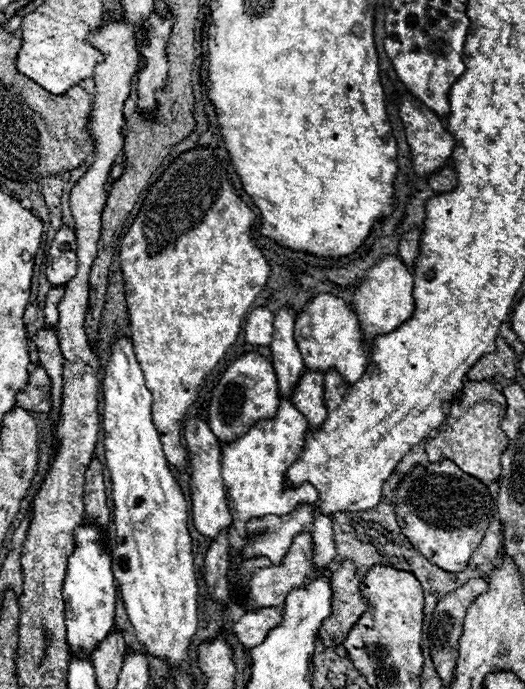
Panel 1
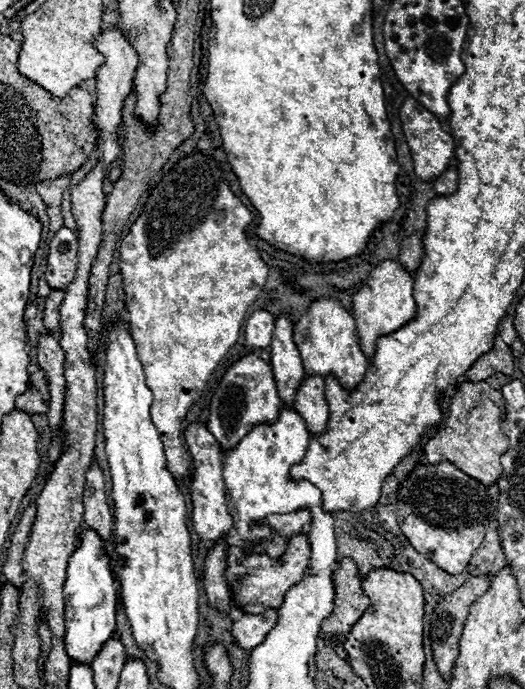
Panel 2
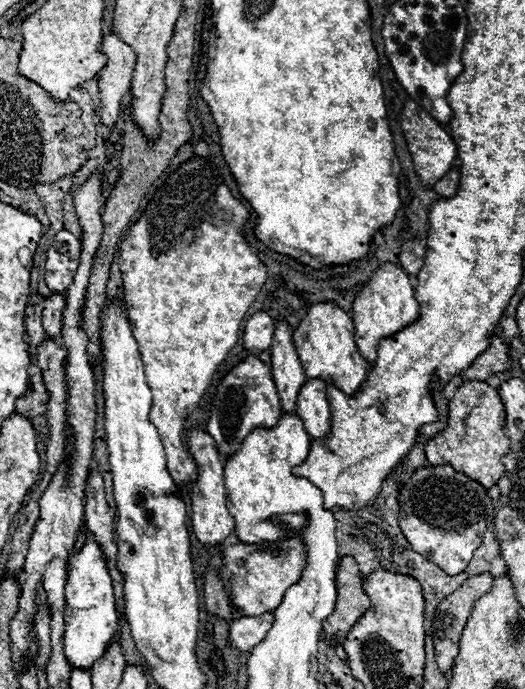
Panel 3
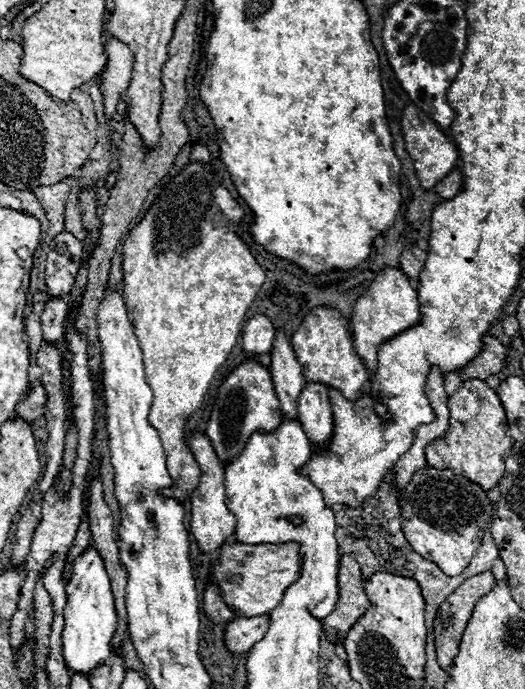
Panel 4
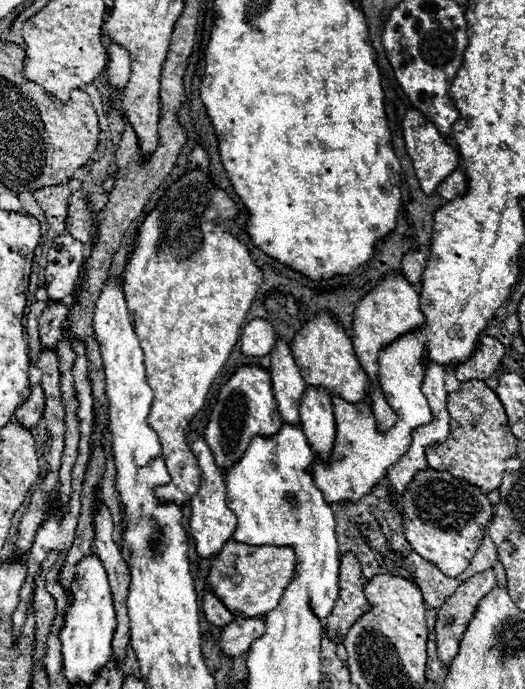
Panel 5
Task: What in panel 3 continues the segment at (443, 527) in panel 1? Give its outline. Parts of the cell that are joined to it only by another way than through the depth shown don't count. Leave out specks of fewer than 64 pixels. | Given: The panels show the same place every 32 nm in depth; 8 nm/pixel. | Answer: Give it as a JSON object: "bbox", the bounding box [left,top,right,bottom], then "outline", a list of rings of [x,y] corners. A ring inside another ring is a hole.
{"bbox":[398,464,496,576],"outline":[[[450,464],[418,468],[410,476],[410,480],[400,488],[400,492],[398,492],[398,508],[400,508],[400,512],[398,512],[400,530],[404,532],[406,540],[412,544],[412,548],[416,552],[420,552],[426,560],[432,560],[436,566],[440,566],[450,576],[456,576],[456,574],[464,572],[464,568],[472,560],[474,550],[482,544],[484,532],[488,528],[488,522],[490,522],[488,516],[496,514],[494,502],[488,496],[486,488],[482,484],[478,484],[476,480],[470,480],[466,474],[456,472]]]}

